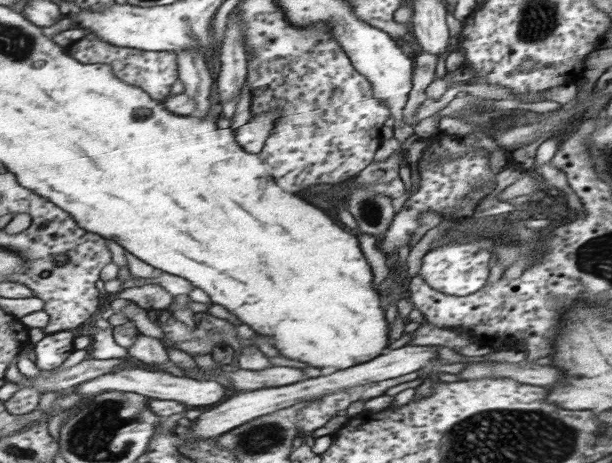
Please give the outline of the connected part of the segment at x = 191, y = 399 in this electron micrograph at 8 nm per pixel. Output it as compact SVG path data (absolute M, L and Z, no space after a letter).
M143 367L118 369L116 372L91 381L84 381L74 387L74 392L81 393L83 396L88 396L89 394L91 396L102 395L107 391L137 393L149 399L177 400L177 402L185 404L189 409L217 404L227 396L225 386L219 384L219 382L213 382L213 380L208 379L195 380L195 378L187 378L187 376L178 374L175 371L157 372L151 370L151 368Z

